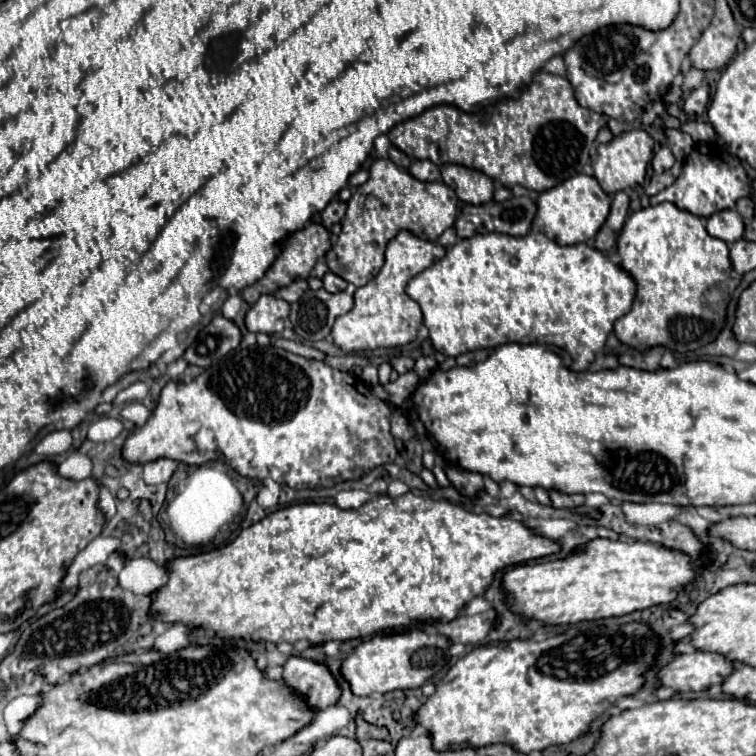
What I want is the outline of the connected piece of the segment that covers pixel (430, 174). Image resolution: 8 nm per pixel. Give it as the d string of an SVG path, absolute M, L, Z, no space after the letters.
M412 161L408 167L410 175L416 177L418 181L440 181L440 167L434 165L432 161Z

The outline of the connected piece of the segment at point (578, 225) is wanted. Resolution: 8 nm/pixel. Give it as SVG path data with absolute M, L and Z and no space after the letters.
M584 173L574 175L564 183L556 185L554 189L540 193L536 205L538 205L538 213L534 223L542 225L546 229L546 235L560 245L592 241L598 229L602 227L602 221L606 221L606 213L610 213L610 197L602 191L602 187L594 177Z

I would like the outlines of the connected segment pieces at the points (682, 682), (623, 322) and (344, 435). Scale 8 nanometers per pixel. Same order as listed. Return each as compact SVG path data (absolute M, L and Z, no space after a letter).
M690 636L676 641L676 659L660 671L662 685L678 693L704 691L722 681L734 671L734 663L720 653L699 651L691 644Z
M672 203L640 209L630 215L618 237L618 253L622 257L622 267L636 281L636 299L632 309L614 323L614 333L622 343L642 353L652 347L668 347L670 351L686 353L716 341L726 325L728 303L740 285L740 277L732 277L734 269L730 265L728 245L710 237L700 217L682 211Z
M252 345L252 347L240 347L234 353L226 355L218 365L206 369L204 373L200 373L196 379L192 379L190 383L182 383L182 381L168 381L166 387L160 393L160 401L152 413L152 417L144 423L144 427L138 427L124 443L124 459L130 463L148 463L160 457L170 457L188 465L202 465L210 459L226 459L240 475L250 477L250 479L274 479L280 485L288 485L292 489L330 489L342 481L356 481L362 475L366 475L368 471L372 471L378 465L386 465L386 463L394 463L398 457L398 449L396 449L396 441L390 433L390 417L392 417L392 409L386 401L374 397L372 389L358 379L354 373L350 371L340 371L334 369L322 361L316 359L306 359L300 355L294 355L286 349L280 347L260 347L260 345Z

